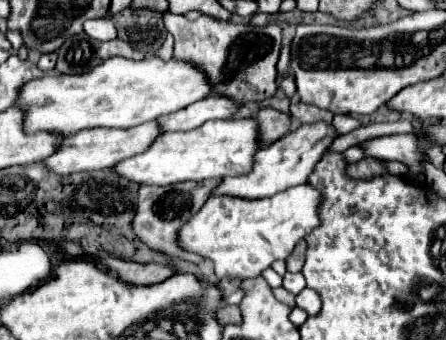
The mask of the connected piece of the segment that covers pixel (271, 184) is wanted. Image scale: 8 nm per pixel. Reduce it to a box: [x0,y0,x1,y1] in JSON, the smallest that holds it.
[214,122,338,198]

